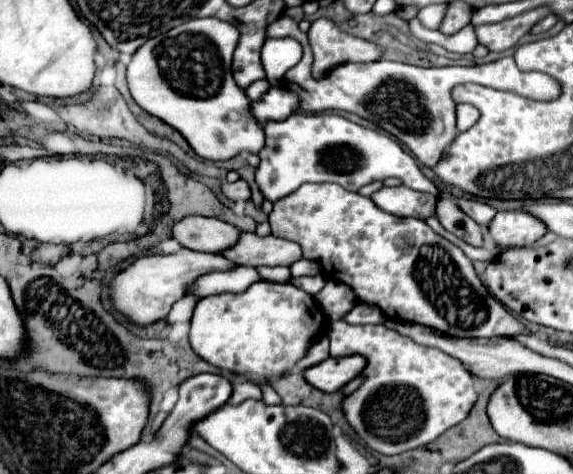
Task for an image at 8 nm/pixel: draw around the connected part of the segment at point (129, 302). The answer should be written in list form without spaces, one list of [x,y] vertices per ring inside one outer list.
[[[181,249],[173,255],[149,255],[131,263],[125,271],[117,273],[113,287],[113,305],[117,311],[125,313],[133,323],[149,325],[163,317],[167,317],[171,305],[187,295],[189,285],[193,285],[201,275],[211,271],[229,271],[237,267],[233,261],[223,257],[221,253],[201,253],[191,249]]]

